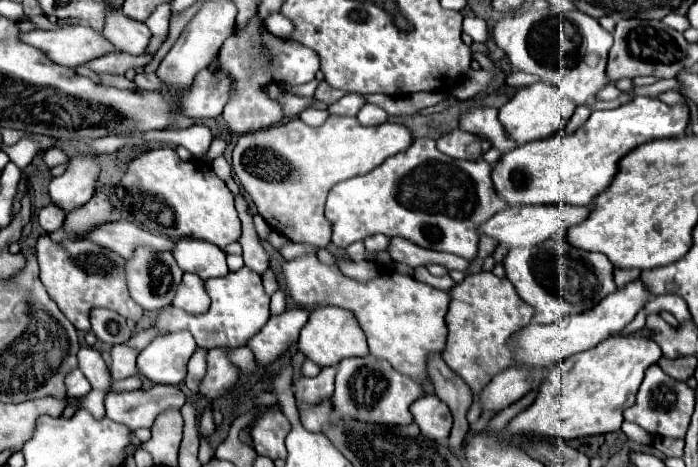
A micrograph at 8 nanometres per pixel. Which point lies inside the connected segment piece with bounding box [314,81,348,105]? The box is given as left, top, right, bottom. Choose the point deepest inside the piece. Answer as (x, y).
(324, 92)

